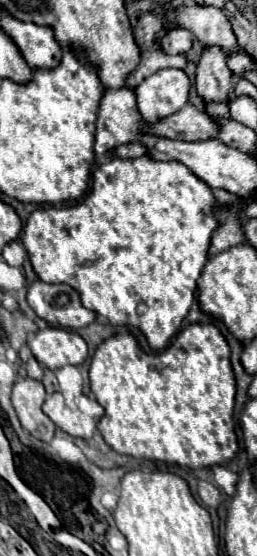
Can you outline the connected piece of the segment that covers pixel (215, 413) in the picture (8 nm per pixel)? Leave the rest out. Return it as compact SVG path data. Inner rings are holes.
M193 323L185 329L181 329L177 333L177 337L173 339L173 343L163 349L163 351L155 351L155 353L145 353L137 339L129 333L125 335L115 335L109 337L107 341L103 341L93 359L91 359L91 367L89 367L89 381L91 381L91 391L97 399L97 403L105 409L105 415L101 417L101 421L97 423L99 433L103 435L105 443L121 453L121 455L131 455L131 457L139 457L139 459L149 459L149 461L163 462L167 464L181 465L181 467L189 469L203 469L203 467L215 467L215 465L225 465L229 463L235 453L237 453L237 435L233 429L233 405L235 405L235 377L233 377L233 369L231 369L231 361L229 361L229 345L225 341L225 337L219 333L219 329L215 325L201 325L201 323Z

